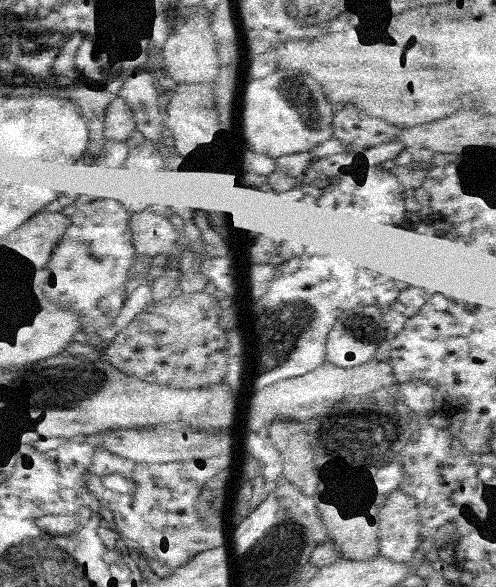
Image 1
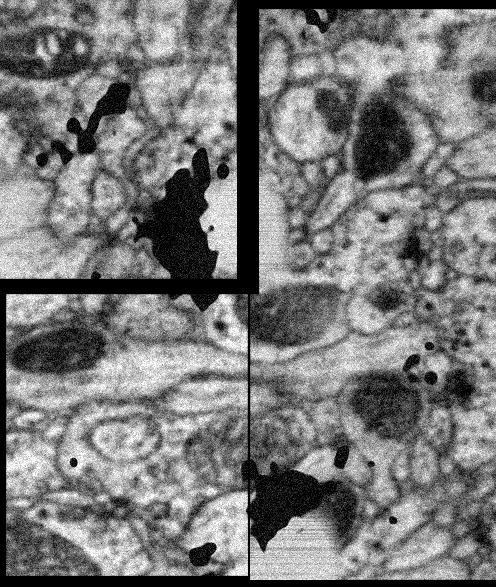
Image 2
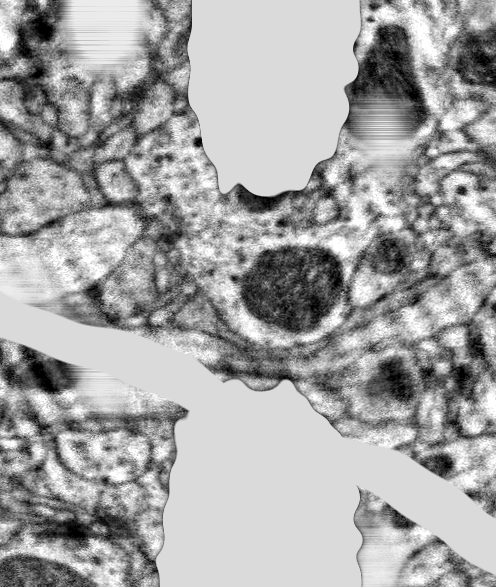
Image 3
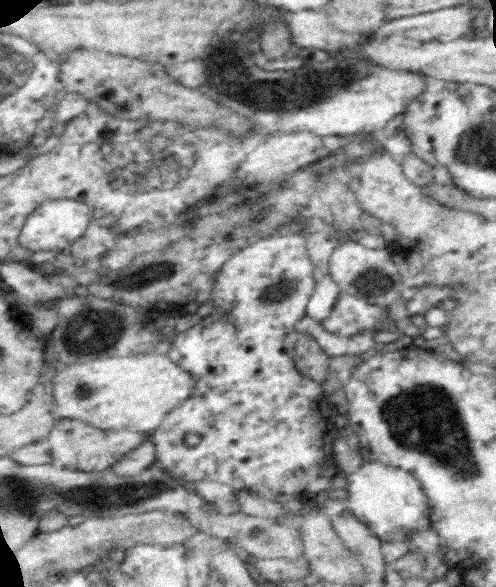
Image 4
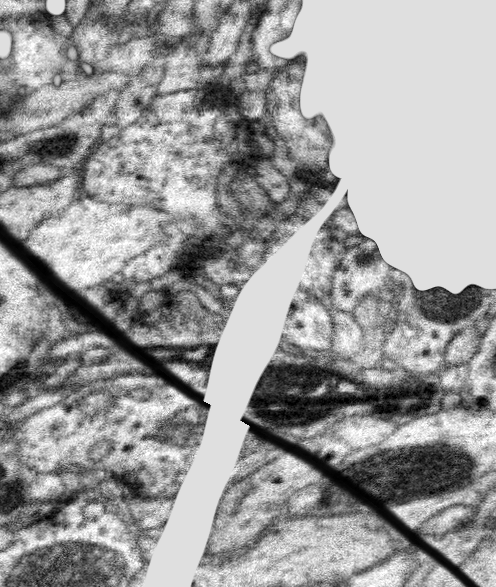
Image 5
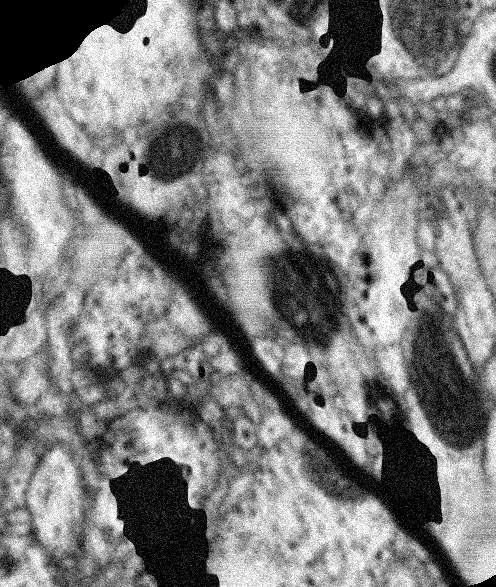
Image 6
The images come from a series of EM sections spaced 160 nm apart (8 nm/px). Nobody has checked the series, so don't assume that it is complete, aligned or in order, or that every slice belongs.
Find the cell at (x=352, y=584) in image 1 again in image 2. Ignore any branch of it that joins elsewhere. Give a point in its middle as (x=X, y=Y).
(x=433, y=541)

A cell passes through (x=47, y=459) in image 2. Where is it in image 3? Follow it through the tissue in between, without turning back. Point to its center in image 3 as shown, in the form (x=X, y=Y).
(x=4, y=463)

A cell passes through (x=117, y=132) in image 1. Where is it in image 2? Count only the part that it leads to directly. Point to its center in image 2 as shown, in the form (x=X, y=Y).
(x=96, y=94)

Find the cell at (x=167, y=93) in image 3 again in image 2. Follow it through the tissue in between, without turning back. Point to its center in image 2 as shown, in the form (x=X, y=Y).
(x=128, y=124)

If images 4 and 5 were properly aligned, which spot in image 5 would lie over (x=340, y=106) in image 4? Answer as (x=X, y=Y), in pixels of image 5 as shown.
(x=407, y=452)

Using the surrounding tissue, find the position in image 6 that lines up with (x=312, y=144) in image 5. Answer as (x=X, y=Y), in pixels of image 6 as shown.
(x=175, y=422)

